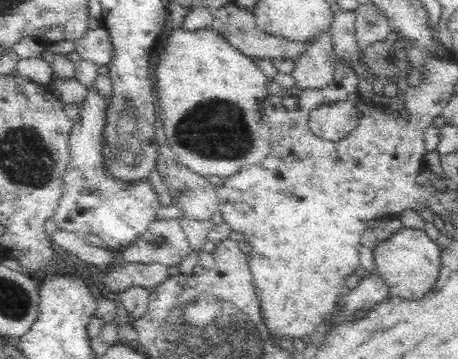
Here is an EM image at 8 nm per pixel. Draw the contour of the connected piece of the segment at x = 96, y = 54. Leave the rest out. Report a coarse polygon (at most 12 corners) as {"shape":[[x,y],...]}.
{"shape":[[108,28],[88,29],[73,41],[81,59],[107,66],[113,59]]}

